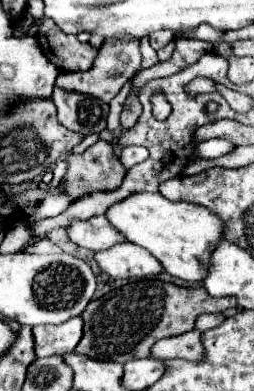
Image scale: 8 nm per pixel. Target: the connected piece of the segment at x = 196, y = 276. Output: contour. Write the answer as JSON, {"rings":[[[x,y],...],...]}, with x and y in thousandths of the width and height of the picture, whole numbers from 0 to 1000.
{"rings":[[[531,494],[445,524],[413,555],[500,616],[579,637],[665,703],[752,724],[791,724],[815,708],[831,637],[878,616],[878,565],[846,545],[760,519],[665,514],[634,494]]]}

